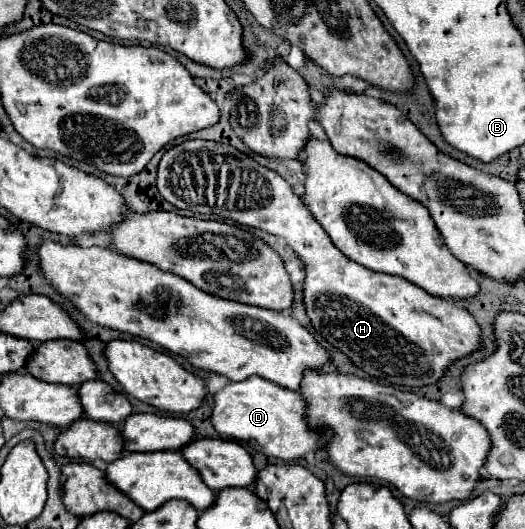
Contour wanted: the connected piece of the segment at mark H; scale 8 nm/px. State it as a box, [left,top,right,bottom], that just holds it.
[156,140,480,386]

